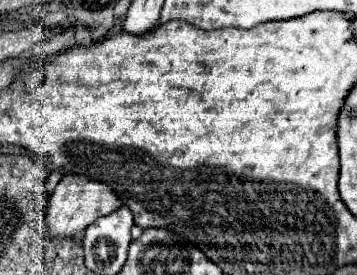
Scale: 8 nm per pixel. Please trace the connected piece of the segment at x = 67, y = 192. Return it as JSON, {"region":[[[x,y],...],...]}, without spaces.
{"region":[[[66,174],[54,188],[50,196],[50,208],[48,208],[48,224],[54,236],[58,234],[74,234],[86,230],[96,218],[106,216],[122,206],[120,198],[108,190],[102,182],[92,182],[92,178],[84,178],[82,174]]]}

